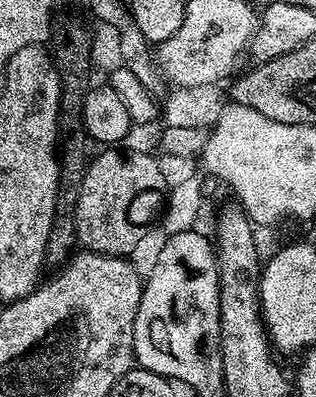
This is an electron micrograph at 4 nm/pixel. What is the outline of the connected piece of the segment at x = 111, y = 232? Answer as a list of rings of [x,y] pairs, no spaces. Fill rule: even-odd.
[[[108,147],[100,154],[93,156],[88,162],[88,170],[86,171],[86,179],[82,179],[82,191],[78,191],[78,203],[76,204],[76,239],[77,242],[89,253],[101,253],[107,257],[122,257],[127,258],[128,253],[132,253],[140,245],[140,240],[144,237],[144,232],[151,227],[152,224],[157,224],[158,218],[161,216],[162,210],[166,205],[166,185],[164,189],[164,173],[160,170],[160,165],[148,153],[139,153],[138,150],[132,149],[129,153],[123,153],[123,148]]]

